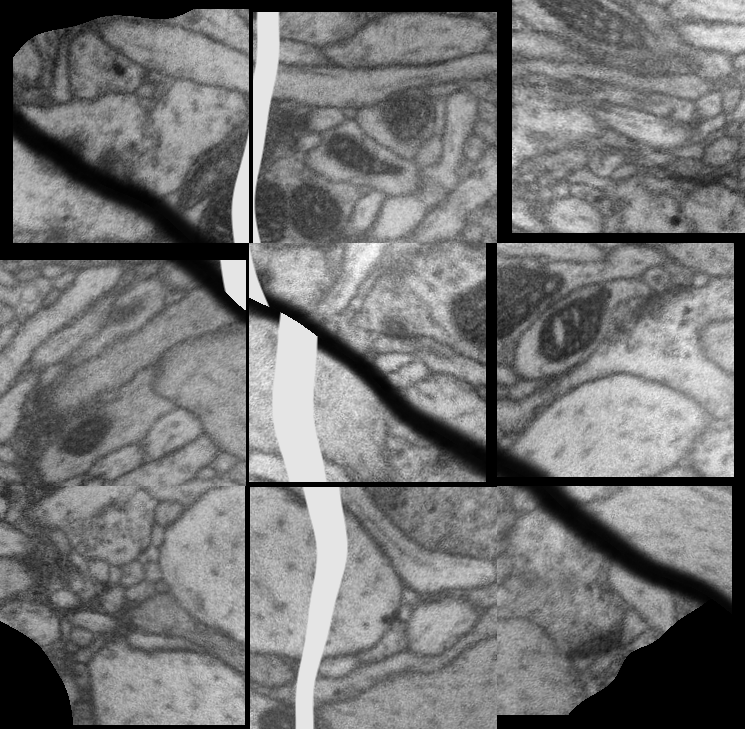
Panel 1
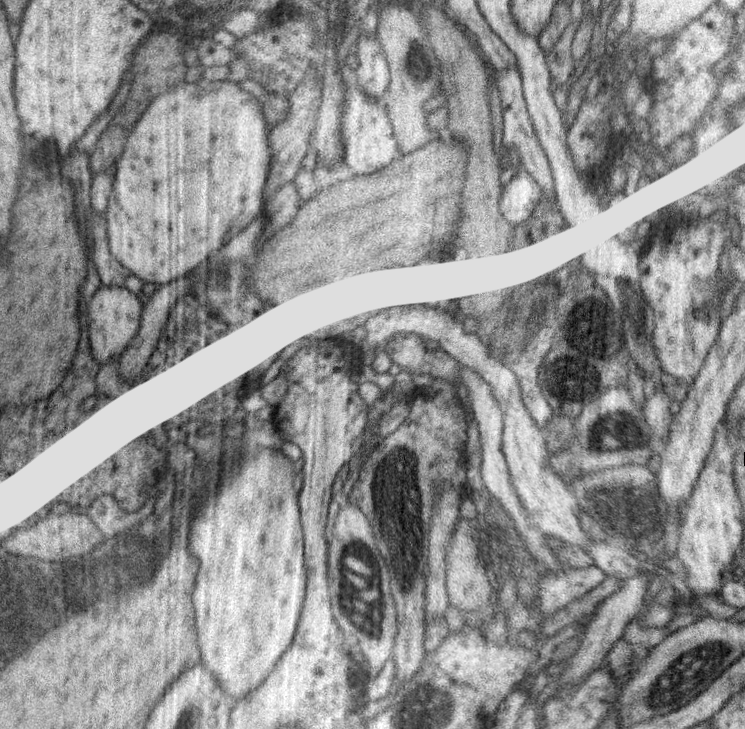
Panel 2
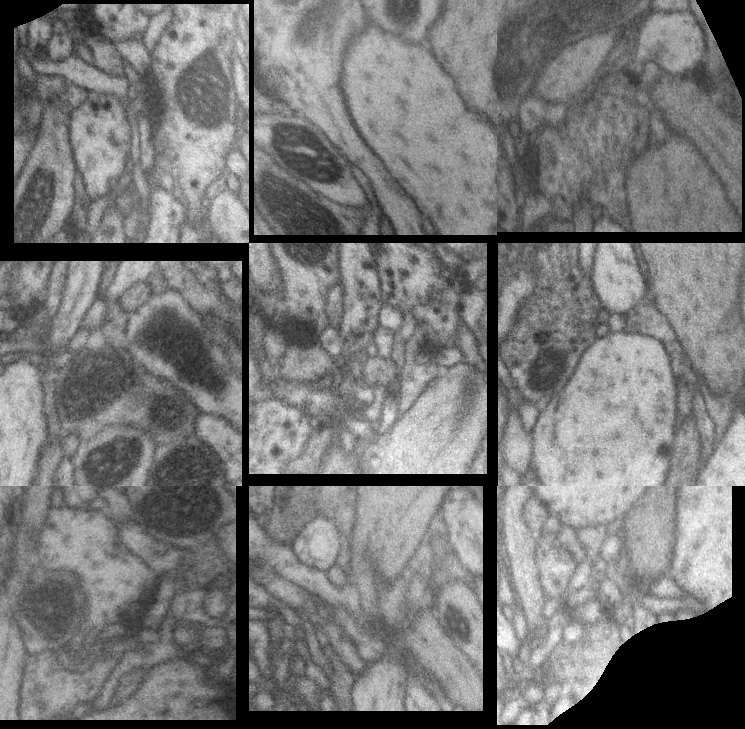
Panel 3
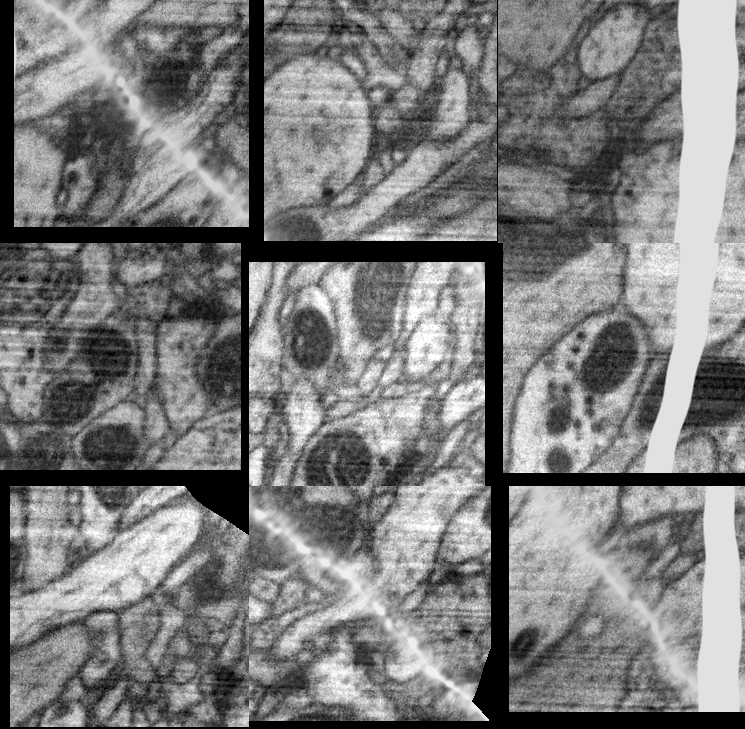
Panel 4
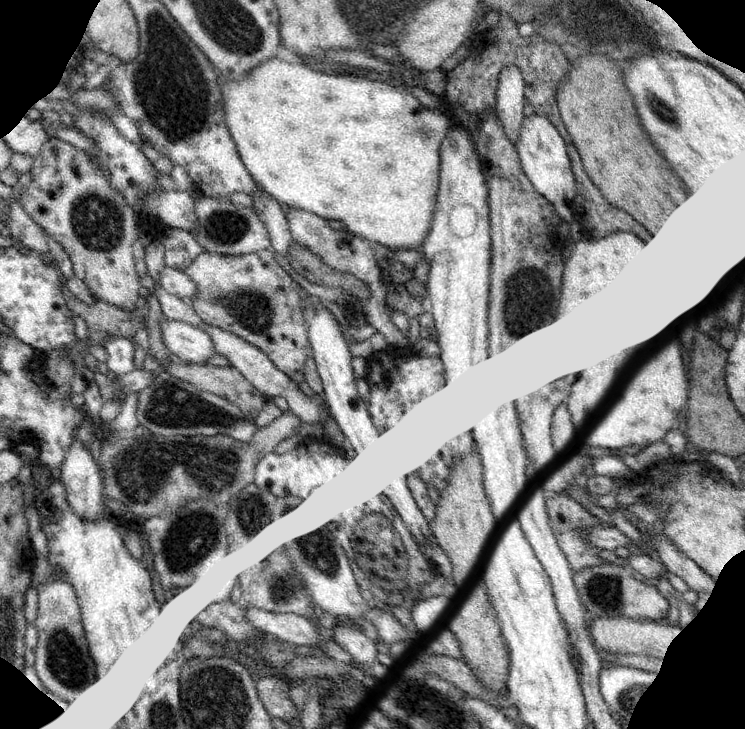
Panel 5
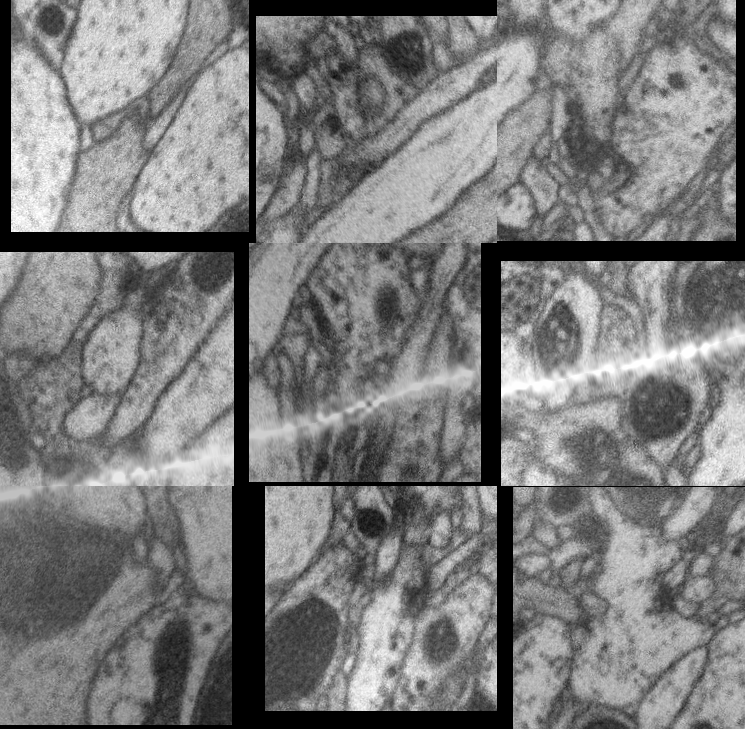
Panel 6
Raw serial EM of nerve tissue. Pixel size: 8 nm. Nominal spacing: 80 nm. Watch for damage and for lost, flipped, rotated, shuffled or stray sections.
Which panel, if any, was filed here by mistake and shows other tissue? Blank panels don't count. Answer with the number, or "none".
none

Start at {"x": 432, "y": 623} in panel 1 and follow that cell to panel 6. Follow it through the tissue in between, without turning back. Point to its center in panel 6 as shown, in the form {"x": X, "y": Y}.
{"x": 114, "y": 349}

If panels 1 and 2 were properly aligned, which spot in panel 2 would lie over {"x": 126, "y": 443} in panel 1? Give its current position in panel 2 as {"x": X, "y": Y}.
{"x": 386, "y": 104}

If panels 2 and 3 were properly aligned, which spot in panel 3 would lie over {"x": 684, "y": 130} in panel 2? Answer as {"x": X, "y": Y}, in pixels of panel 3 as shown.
{"x": 146, "y": 688}

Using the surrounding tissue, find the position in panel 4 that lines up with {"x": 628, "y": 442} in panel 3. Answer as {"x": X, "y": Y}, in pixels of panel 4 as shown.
{"x": 281, "y": 118}

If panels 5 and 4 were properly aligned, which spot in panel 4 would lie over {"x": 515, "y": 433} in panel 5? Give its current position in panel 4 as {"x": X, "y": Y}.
{"x": 372, "y": 230}

